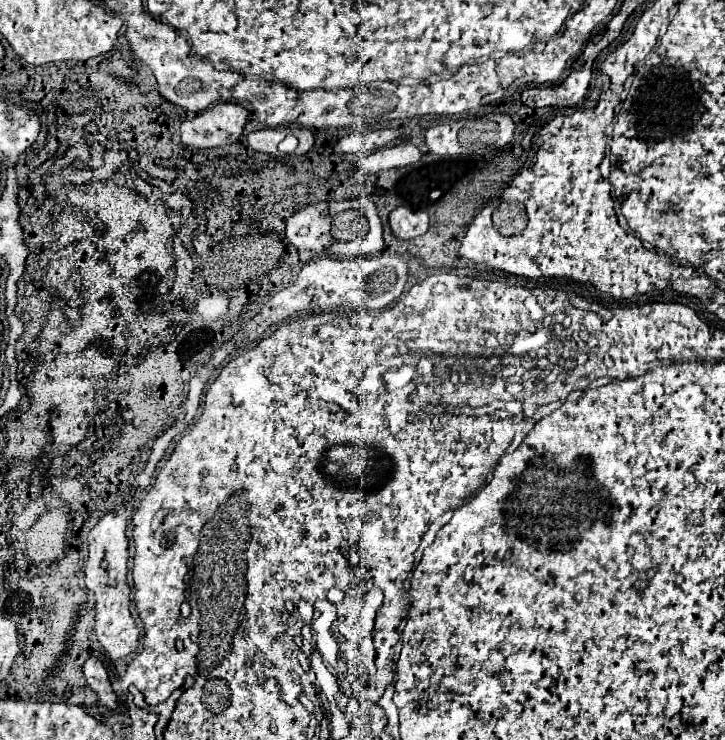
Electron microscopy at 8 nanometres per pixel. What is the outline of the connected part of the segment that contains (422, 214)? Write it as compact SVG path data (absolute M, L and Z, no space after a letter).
M399 206L389 214L389 226L393 236L401 240L411 240L427 232L429 228L429 216L425 210L409 208L409 206Z

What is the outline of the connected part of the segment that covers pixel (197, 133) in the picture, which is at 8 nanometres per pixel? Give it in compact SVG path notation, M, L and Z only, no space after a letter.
M217 104L207 112L185 120L181 126L181 142L187 148L219 148L239 140L247 124L249 112L239 104Z

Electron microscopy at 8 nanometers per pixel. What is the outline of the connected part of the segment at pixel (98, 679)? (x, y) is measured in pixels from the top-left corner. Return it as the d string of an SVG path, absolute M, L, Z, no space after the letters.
M89 658L85 664L83 664L83 674L85 674L85 680L87 684L93 688L93 692L99 696L99 702L107 708L117 708L117 696L111 688L111 682L109 682L109 676L101 664L99 658Z

